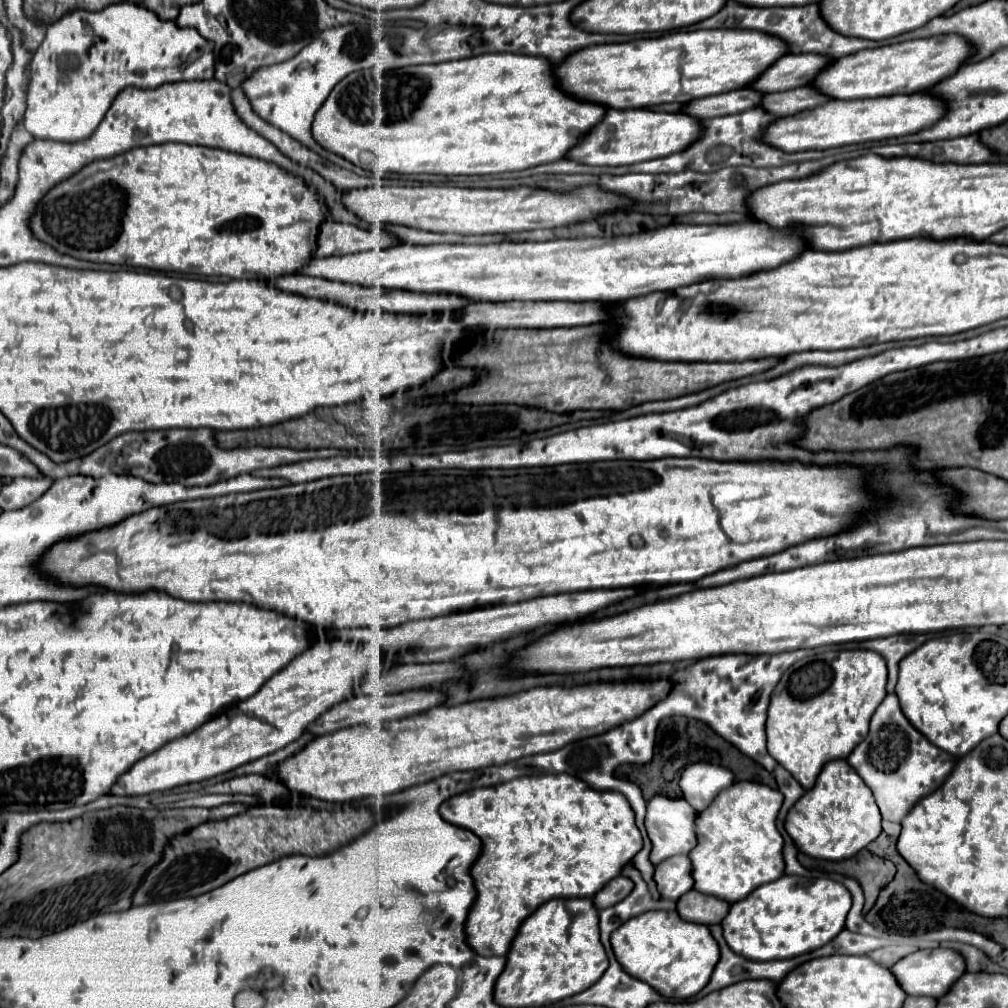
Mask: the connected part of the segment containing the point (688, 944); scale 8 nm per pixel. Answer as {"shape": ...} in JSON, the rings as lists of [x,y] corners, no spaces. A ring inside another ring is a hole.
{"shape":[[[651,910],[623,922],[611,934],[611,948],[617,962],[631,974],[659,990],[665,998],[691,998],[711,978],[719,962],[719,946],[707,926],[685,922],[677,912]]]}

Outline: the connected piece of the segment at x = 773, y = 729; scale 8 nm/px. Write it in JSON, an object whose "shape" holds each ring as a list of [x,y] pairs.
{"shape":[[[873,650],[823,652],[795,662],[771,694],[767,718],[767,750],[809,790],[819,770],[837,758],[847,758],[867,736],[869,720],[885,698],[887,666]]]}

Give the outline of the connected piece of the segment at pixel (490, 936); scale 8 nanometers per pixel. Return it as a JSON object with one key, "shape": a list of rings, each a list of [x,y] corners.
{"shape":[[[545,774],[545,776],[523,776],[523,778],[515,778],[511,782],[505,782],[505,784],[497,784],[497,786],[489,786],[489,788],[473,788],[473,790],[467,790],[467,792],[461,792],[449,800],[445,800],[441,804],[441,810],[439,810],[441,818],[459,826],[459,828],[465,828],[465,830],[471,830],[473,834],[477,834],[483,842],[483,848],[481,848],[481,854],[479,858],[475,860],[473,868],[471,868],[471,876],[475,880],[475,890],[477,890],[477,898],[469,910],[469,916],[467,916],[467,922],[465,922],[465,934],[467,934],[467,944],[473,948],[475,954],[479,956],[505,956],[509,946],[511,946],[511,940],[515,938],[517,934],[517,928],[521,926],[521,922],[531,916],[543,902],[551,900],[551,898],[591,898],[595,892],[599,892],[611,878],[619,876],[621,868],[639,852],[641,848],[641,832],[639,828],[635,826],[635,816],[633,816],[633,810],[629,806],[629,802],[625,800],[623,794],[619,792],[597,792],[593,788],[589,788],[583,780],[575,778],[575,776],[569,776],[569,774]]]}

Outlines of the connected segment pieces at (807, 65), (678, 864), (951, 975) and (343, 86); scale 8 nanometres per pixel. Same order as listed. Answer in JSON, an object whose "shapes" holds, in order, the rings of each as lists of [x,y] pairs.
{"shapes":[[[[785,54],[785,58],[775,60],[771,68],[763,72],[763,78],[755,78],[755,82],[751,82],[747,88],[767,94],[807,86],[811,78],[815,78],[819,70],[829,62],[829,58],[817,54]]],[[[671,856],[655,866],[655,882],[657,890],[663,898],[677,900],[687,890],[693,888],[691,878],[691,862],[687,856]]],[[[935,948],[935,950],[917,950],[913,954],[907,954],[899,962],[891,966],[891,972],[895,974],[895,980],[909,996],[931,996],[941,998],[951,984],[965,972],[965,960],[959,952],[947,950],[947,948]]],[[[481,54],[431,66],[405,66],[379,74],[371,70],[353,72],[331,90],[327,102],[323,102],[315,114],[311,136],[325,150],[363,170],[371,170],[375,178],[383,178],[385,172],[483,176],[527,170],[565,158],[571,146],[601,122],[603,114],[603,106],[579,102],[563,94],[553,78],[553,66],[545,58]]]]}

